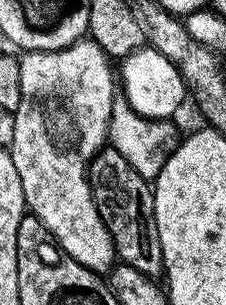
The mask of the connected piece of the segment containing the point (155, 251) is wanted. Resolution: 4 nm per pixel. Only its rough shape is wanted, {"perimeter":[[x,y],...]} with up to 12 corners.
{"perimeter":[[114,148],[88,186],[117,258],[165,272],[153,186]]}

